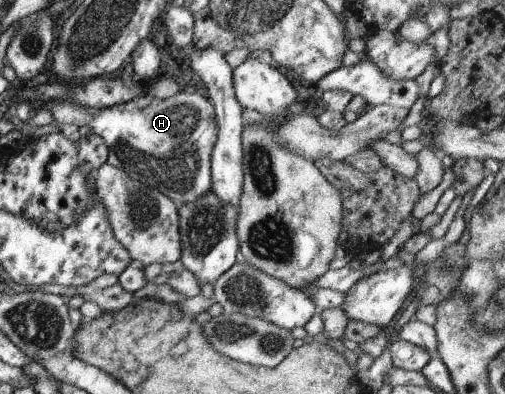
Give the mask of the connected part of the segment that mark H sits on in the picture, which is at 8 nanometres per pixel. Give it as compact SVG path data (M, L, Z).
M179 90L162 100L150 96L130 98L124 104L102 110L88 110L70 100L46 102L33 108L50 112L54 118L52 123L88 126L92 134L100 136L106 143L106 163L159 190L177 208L192 204L211 190L210 157L218 124L209 99L192 90Z

